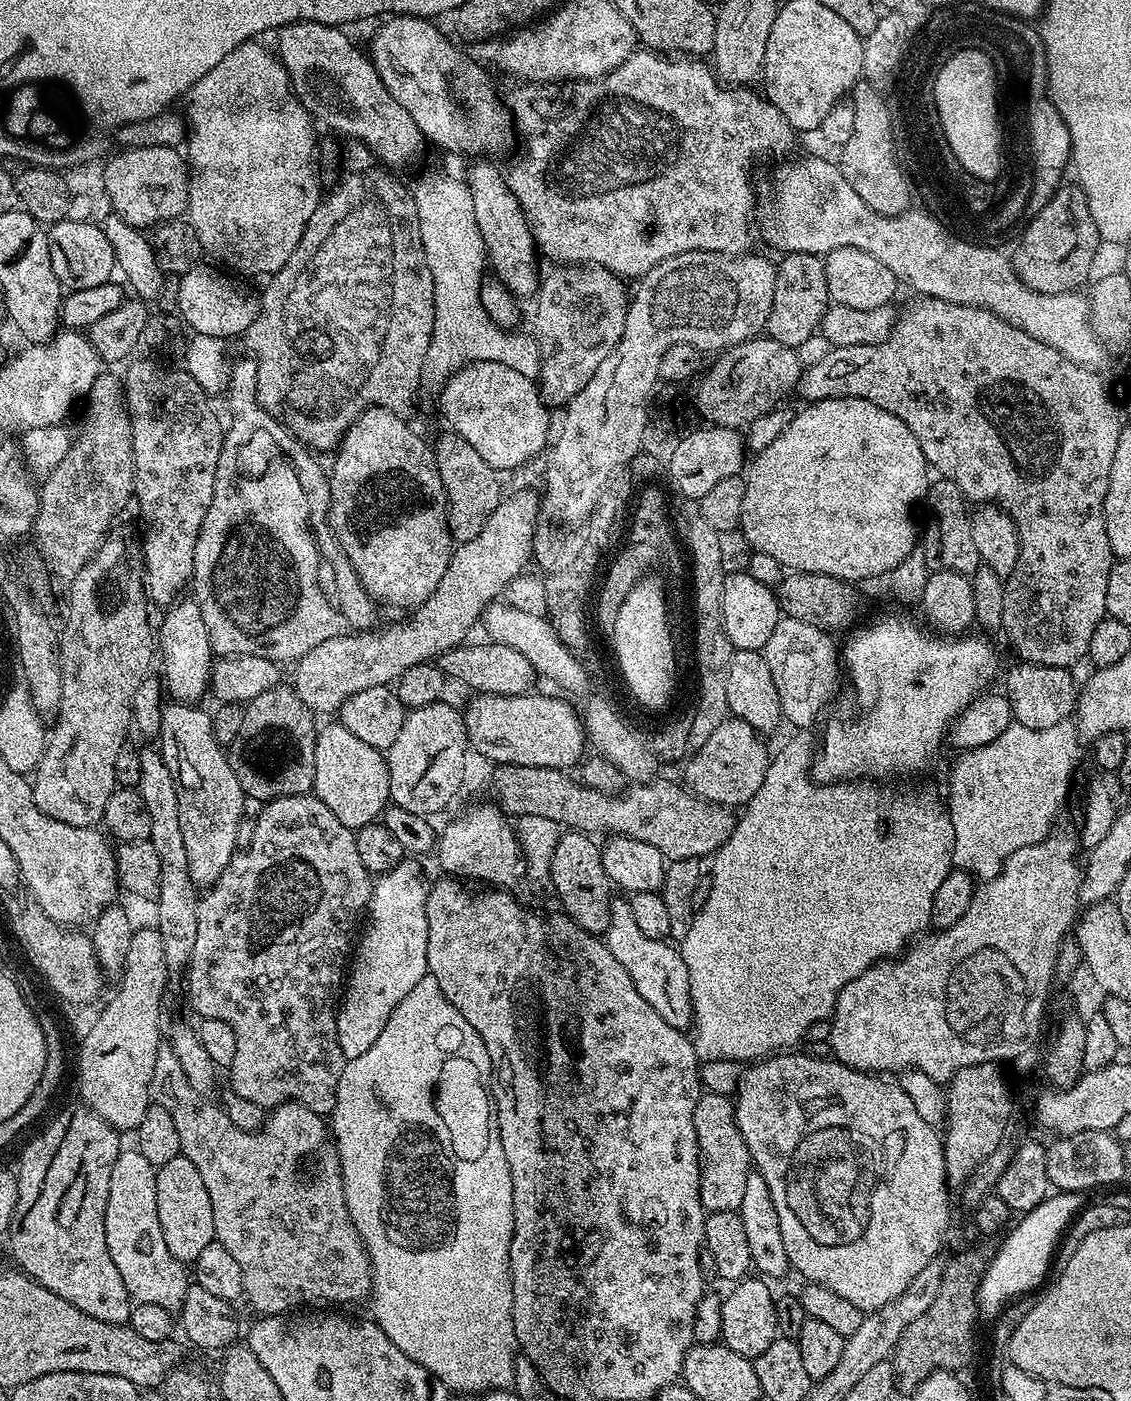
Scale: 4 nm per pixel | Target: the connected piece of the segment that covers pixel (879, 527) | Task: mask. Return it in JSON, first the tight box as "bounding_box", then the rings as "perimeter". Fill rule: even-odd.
{"bounding_box":[739,396,930,582],"perimeter":[[[835,396],[825,400],[814,400],[803,405],[801,412],[797,411],[792,417],[790,426],[782,430],[782,435],[766,446],[766,450],[755,453],[751,457],[746,468],[746,498],[742,498],[742,518],[739,530],[743,532],[752,552],[771,554],[785,570],[793,572],[813,572],[814,574],[826,574],[839,580],[857,582],[856,580],[868,580],[871,576],[883,577],[892,572],[906,554],[910,554],[918,544],[918,524],[912,517],[912,511],[916,503],[923,501],[928,494],[930,483],[930,469],[926,454],[922,454],[922,446],[918,446],[918,438],[910,434],[910,426],[902,422],[890,410],[882,410],[882,406],[874,406],[866,398],[854,398],[853,396]]]}

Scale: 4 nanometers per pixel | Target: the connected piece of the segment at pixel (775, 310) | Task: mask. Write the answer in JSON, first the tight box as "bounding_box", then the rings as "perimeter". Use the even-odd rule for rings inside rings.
{"bounding_box":[766,252,830,349],"perimeter":[[[789,252],[784,261],[776,264],[774,278],[774,302],[770,306],[770,318],[766,335],[782,346],[803,349],[803,344],[819,329],[824,312],[830,303],[826,286],[826,270],[823,259],[805,252]]]}

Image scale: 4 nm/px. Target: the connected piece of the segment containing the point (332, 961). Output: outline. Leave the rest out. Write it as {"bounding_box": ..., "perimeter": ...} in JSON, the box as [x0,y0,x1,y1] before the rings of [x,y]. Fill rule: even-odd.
{"bounding_box":[186,794,374,1117],"perimeter":[[[314,794],[302,796],[283,796],[277,800],[269,800],[263,805],[260,817],[252,828],[252,841],[248,849],[237,851],[226,870],[201,895],[198,906],[198,926],[194,938],[194,950],[188,959],[186,977],[188,976],[188,1000],[197,1012],[197,1017],[209,1020],[218,1018],[234,1030],[234,1038],[238,1038],[238,1050],[234,1050],[234,1062],[230,1069],[232,1075],[231,1091],[242,1094],[242,1098],[250,1098],[250,1102],[258,1102],[266,1110],[288,1100],[298,1100],[320,1116],[327,1117],[336,1105],[338,1082],[342,1078],[346,1059],[336,1037],[336,1011],[334,1001],[346,980],[345,965],[349,963],[350,953],[354,948],[352,931],[361,923],[365,915],[368,900],[374,891],[373,877],[362,866],[362,857],[358,854],[358,842],[353,829],[347,828]]]}

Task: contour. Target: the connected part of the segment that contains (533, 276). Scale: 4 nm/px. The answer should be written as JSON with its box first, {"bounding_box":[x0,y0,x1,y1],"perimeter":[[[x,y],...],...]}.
{"bounding_box":[466,163,542,298],"perimeter":[[[494,163],[490,168],[469,167],[466,174],[466,183],[474,201],[474,215],[498,280],[516,298],[535,297],[542,279],[542,272],[536,269],[536,239],[532,237],[526,214],[518,204],[518,198],[514,198],[508,186],[505,173]]]}

